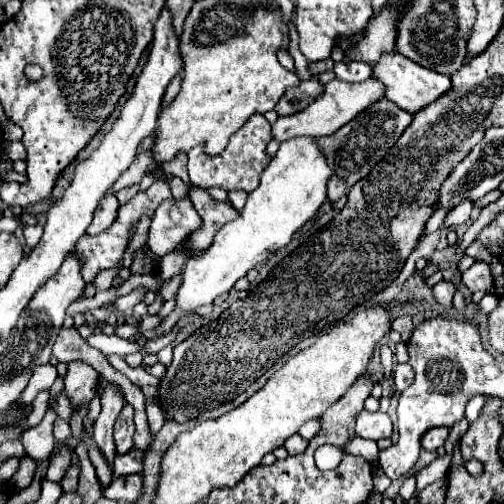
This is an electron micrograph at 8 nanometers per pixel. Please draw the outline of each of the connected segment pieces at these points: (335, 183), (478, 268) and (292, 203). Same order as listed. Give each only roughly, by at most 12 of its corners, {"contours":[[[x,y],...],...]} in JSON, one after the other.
{"contours":[[[339,176],[329,182],[329,200],[339,200],[349,190]],[[475,262],[461,276],[471,292],[489,292],[493,278],[489,266]],[[313,136],[285,140],[241,216],[185,264],[189,314],[285,248],[327,200]]]}

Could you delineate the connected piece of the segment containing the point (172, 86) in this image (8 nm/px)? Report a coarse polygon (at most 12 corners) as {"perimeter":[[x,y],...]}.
{"perimeter":[[182,77],[171,80],[163,96],[161,109],[175,99],[181,88]]}

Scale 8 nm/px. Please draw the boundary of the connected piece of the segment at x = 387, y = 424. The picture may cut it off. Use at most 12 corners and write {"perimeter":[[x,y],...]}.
{"perimeter":[[361,410],[355,432],[361,438],[391,436],[391,418],[385,412]]}

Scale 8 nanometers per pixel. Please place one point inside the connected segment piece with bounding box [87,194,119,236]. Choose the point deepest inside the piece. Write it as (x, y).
(106, 212)

